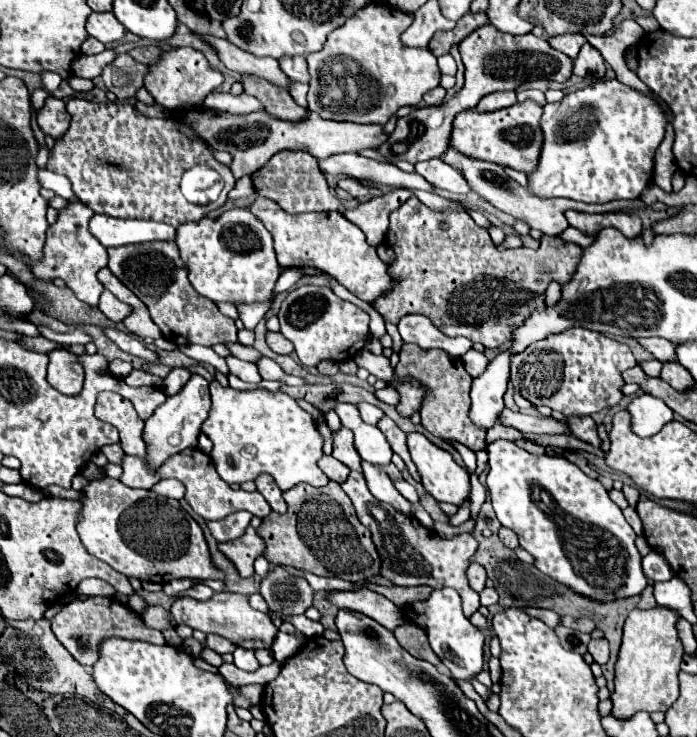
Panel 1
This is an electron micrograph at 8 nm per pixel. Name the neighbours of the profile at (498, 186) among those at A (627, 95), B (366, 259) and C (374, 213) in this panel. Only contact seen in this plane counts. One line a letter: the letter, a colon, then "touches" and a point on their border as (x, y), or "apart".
A: touches (552, 197)
B: apart
C: apart

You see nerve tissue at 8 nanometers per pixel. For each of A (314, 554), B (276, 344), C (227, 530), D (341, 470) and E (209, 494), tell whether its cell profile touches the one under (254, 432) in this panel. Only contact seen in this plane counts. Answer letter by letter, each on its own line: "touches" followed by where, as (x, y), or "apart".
A: touches (307, 483)
B: apart
C: apart
D: touches (322, 470)
E: touches (217, 471)

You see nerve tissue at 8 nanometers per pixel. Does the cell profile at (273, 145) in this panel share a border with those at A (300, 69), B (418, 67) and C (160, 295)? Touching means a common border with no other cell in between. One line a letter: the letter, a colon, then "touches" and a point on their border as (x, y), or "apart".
A: apart
B: touches (344, 121)
C: apart

